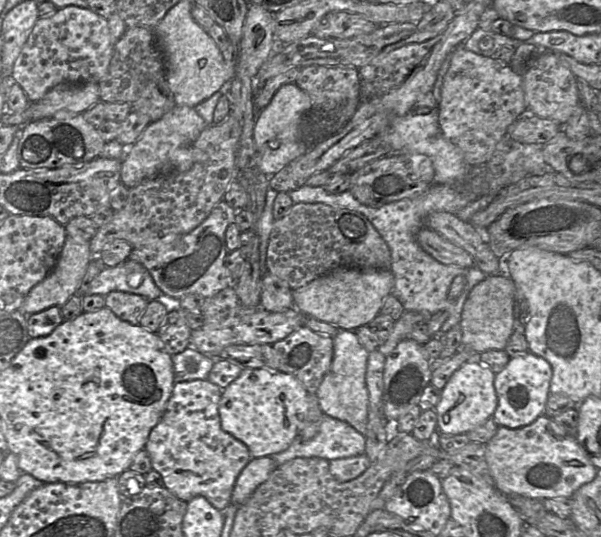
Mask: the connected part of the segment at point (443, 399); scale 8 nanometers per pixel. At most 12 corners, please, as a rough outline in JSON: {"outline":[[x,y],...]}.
{"outline":[[457,369],[434,408],[437,432],[466,434],[492,418],[495,373]]}

